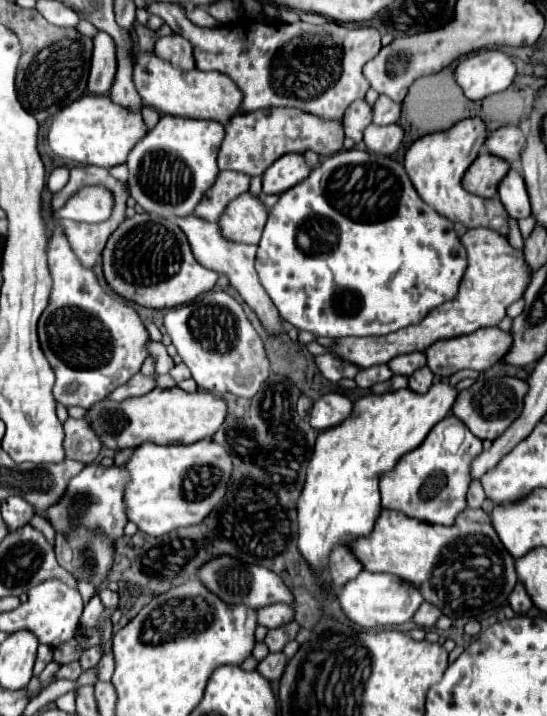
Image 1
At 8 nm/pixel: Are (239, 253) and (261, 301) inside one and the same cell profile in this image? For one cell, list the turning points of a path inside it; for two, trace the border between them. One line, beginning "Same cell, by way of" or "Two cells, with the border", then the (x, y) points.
Same cell, by way of (245, 279)

